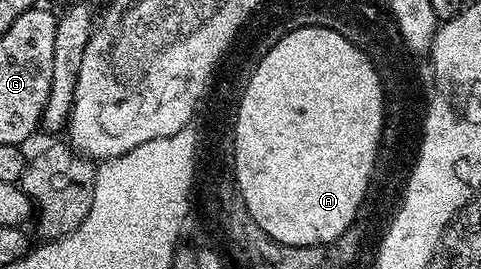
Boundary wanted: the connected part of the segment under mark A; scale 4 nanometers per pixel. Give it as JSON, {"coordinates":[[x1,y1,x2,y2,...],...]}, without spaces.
{"coordinates":[[302,26,297,29,294,35,285,36,284,42,279,42,276,50,271,50,268,58,262,58,262,64,259,68,254,68,254,76,251,84,246,84,246,97,243,108,238,108,238,184,242,184,246,196,246,208,252,209,252,214,260,218,260,227,262,232,276,234,277,240,284,242,325,242,336,238,344,226,348,226,348,218,352,218,352,210,356,210,356,202,360,202,360,190,364,190,364,178,368,178,368,166,372,166,372,150,376,150,376,129,378,128,379,109,376,105,376,93,374,92,374,75,366,68,364,58,358,57,350,40,344,35,331,30,328,27]]}

